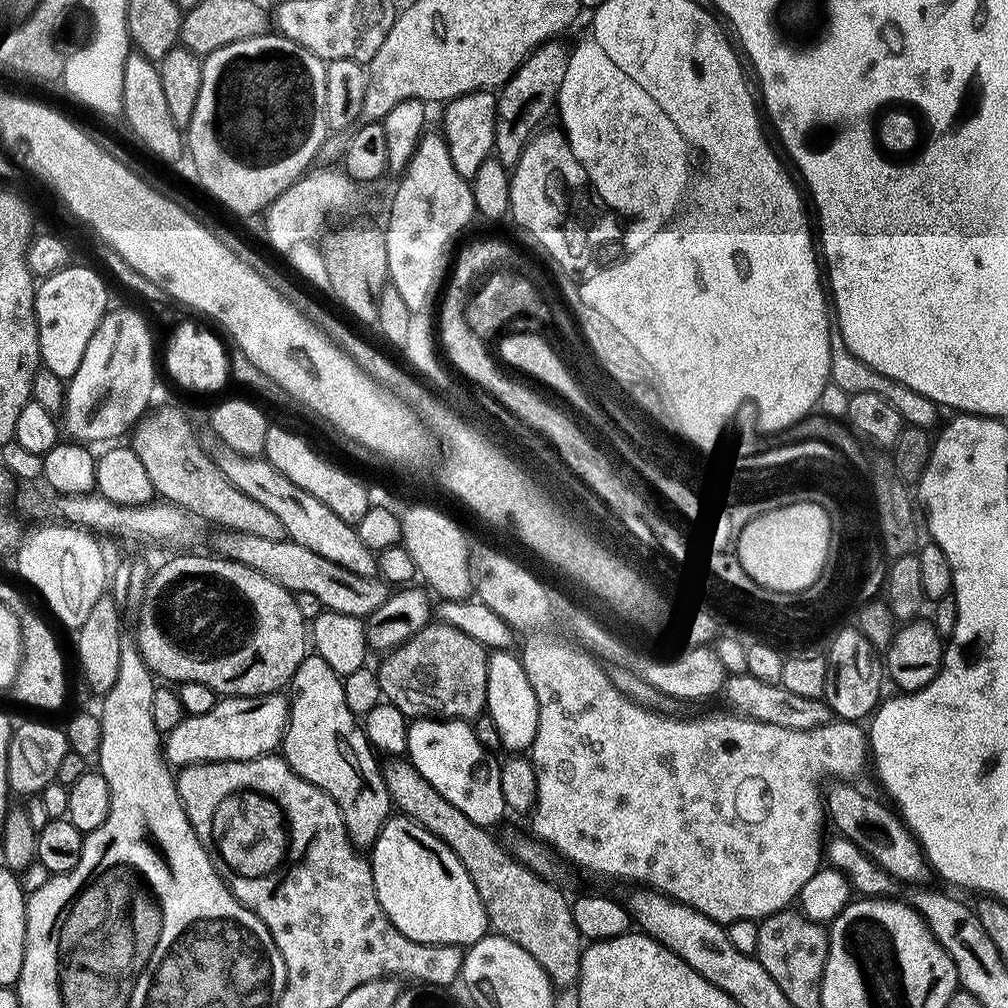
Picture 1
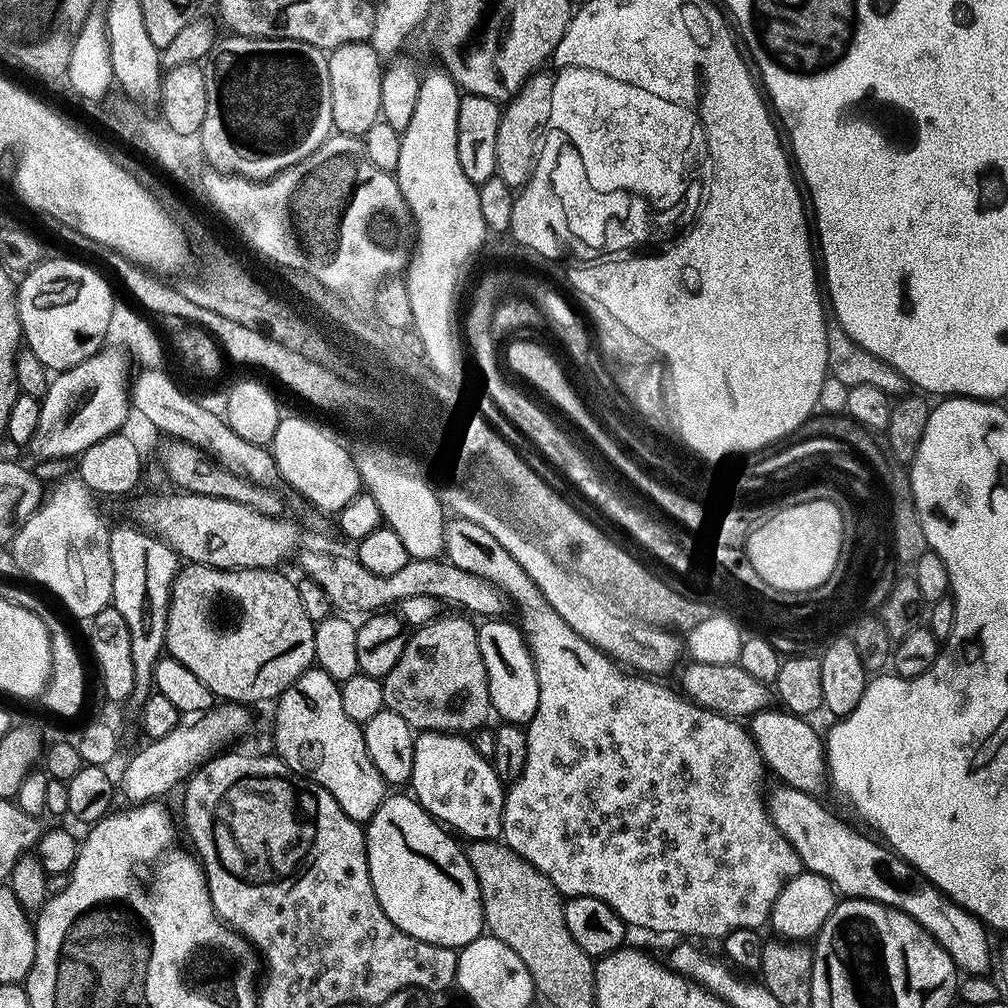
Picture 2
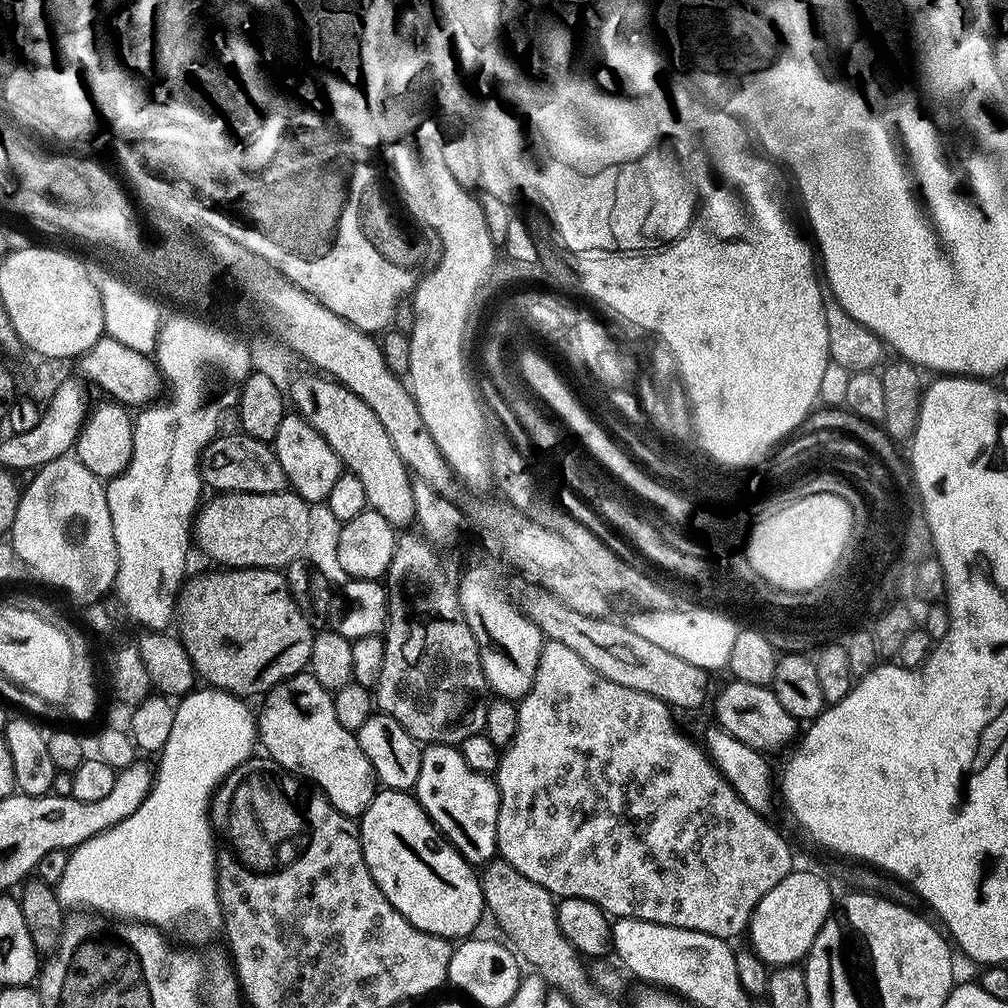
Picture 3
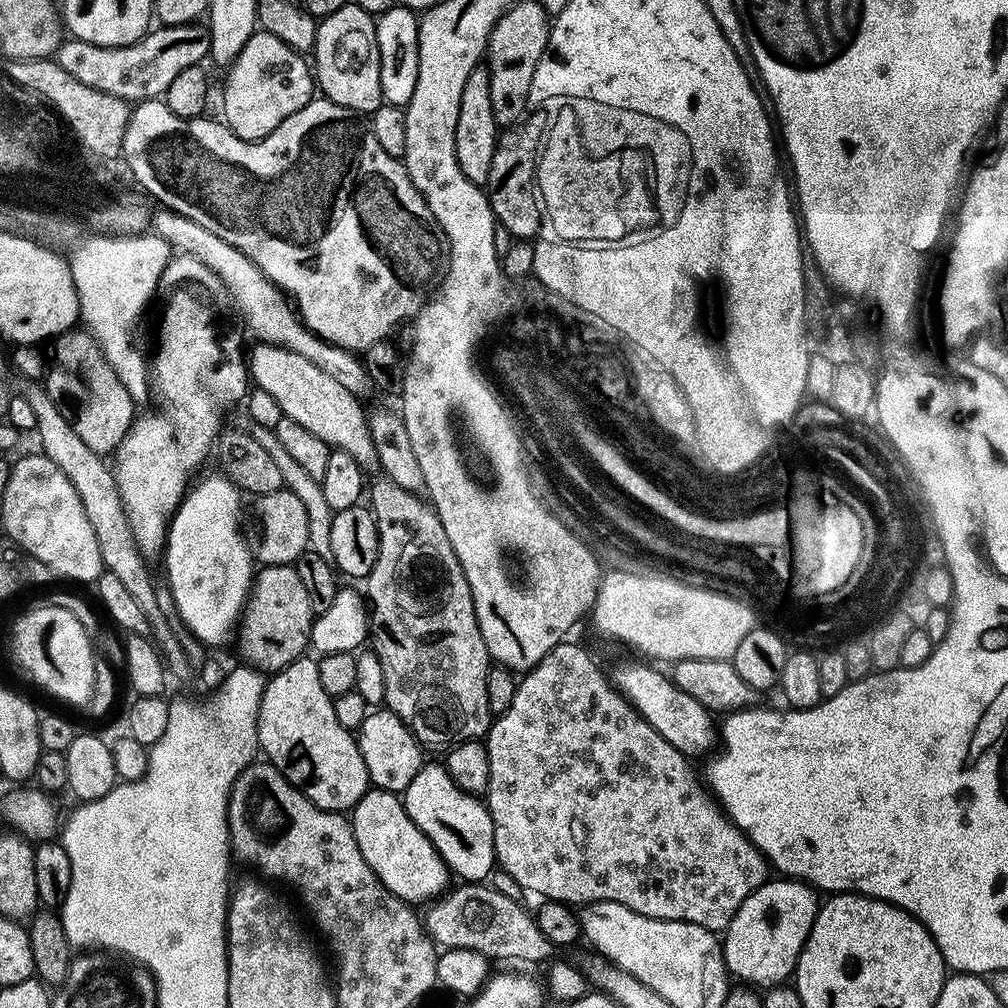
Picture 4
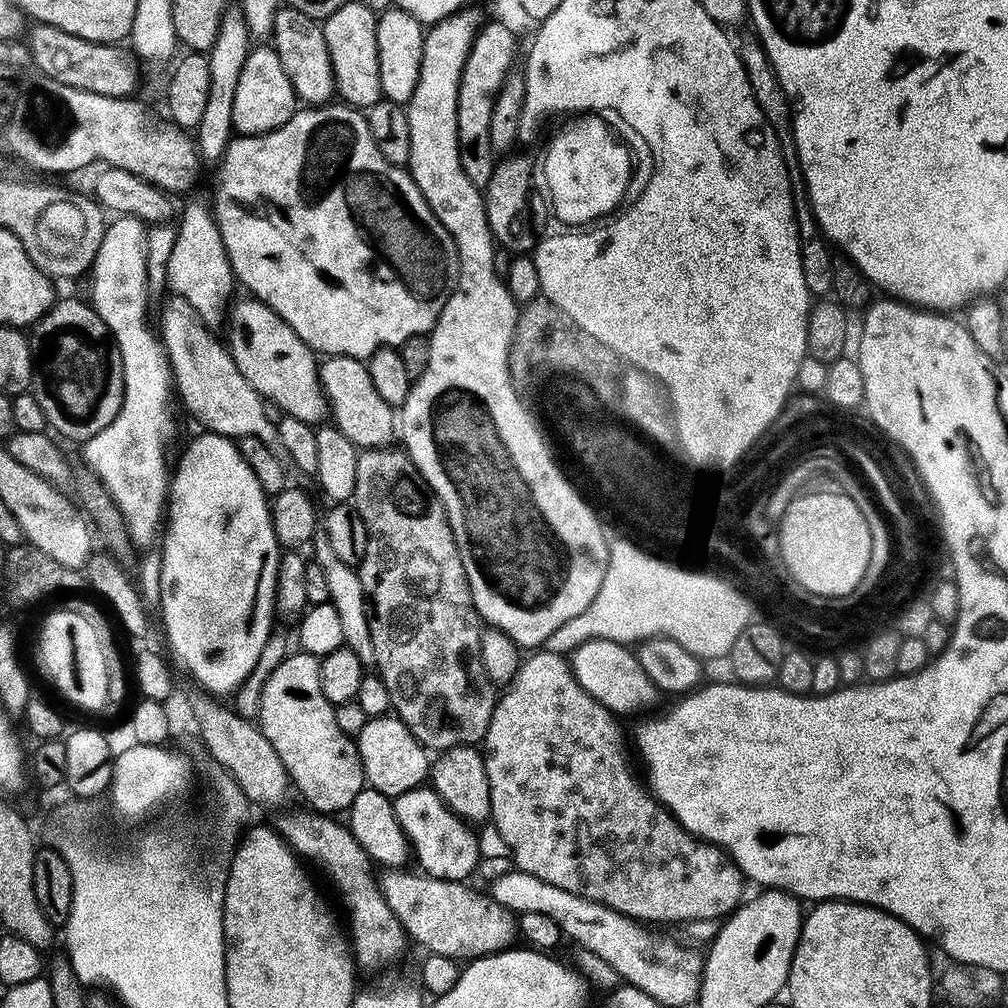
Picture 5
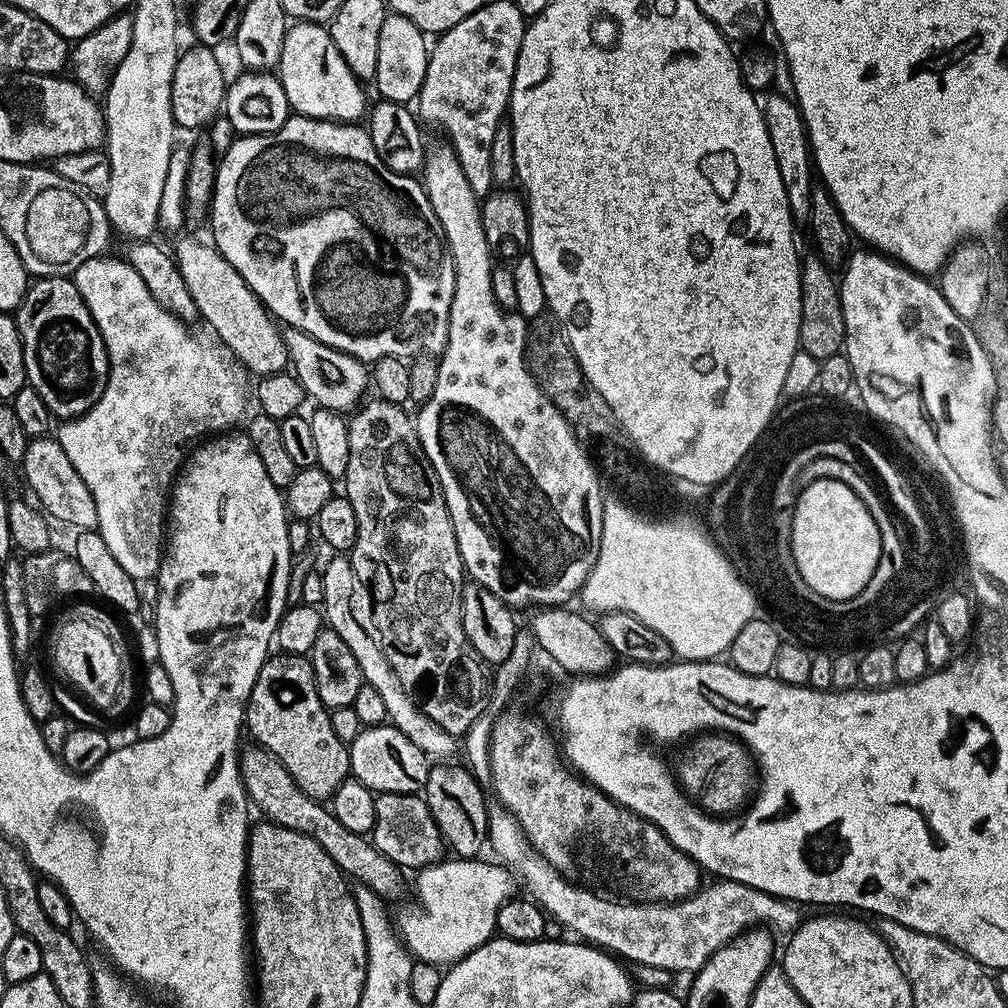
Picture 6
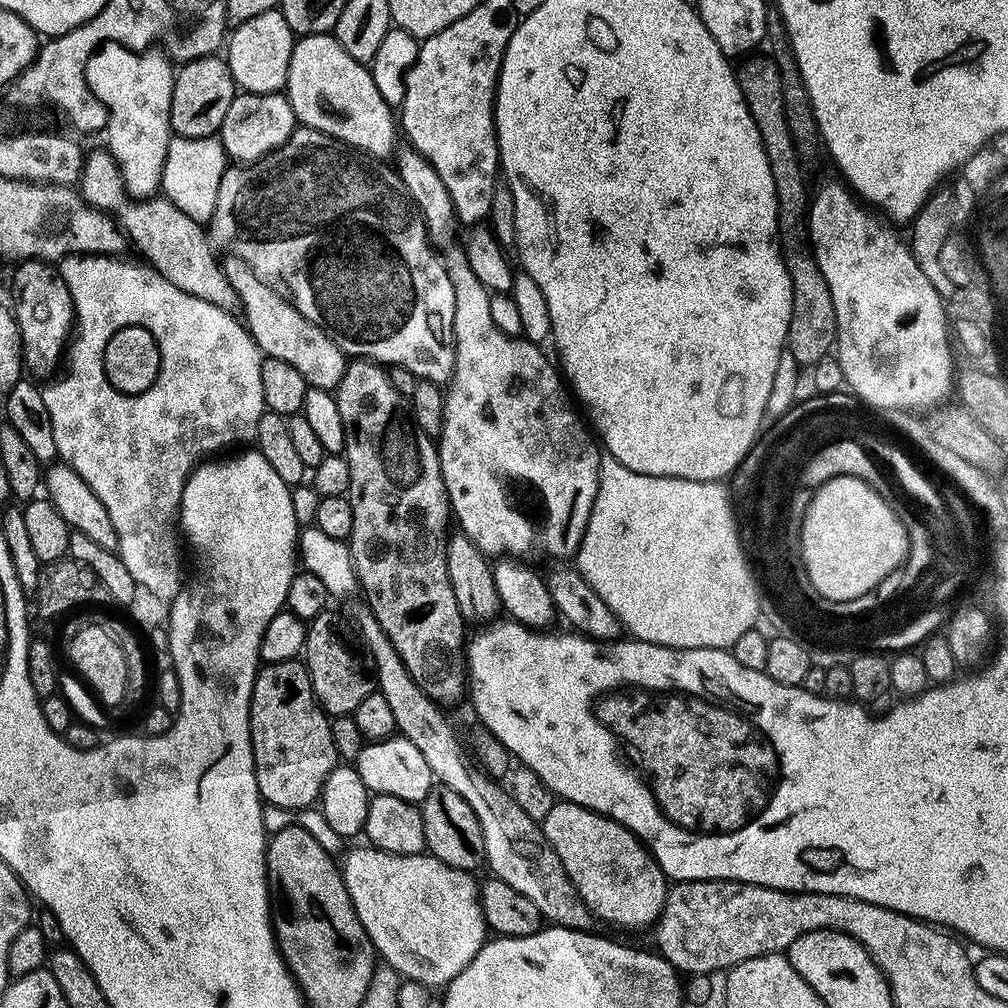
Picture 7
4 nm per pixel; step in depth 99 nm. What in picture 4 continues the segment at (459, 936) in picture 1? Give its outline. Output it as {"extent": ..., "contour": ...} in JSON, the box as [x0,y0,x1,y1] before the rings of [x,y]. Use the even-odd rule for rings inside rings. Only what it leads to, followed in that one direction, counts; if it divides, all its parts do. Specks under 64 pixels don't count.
{"extent":[350,787,449,906],"contour":[[[373,787],[352,809],[350,823],[358,842],[358,850],[362,850],[362,858],[366,858],[370,870],[378,874],[382,886],[386,886],[390,894],[409,906],[417,906],[431,902],[449,891],[448,867],[438,850],[434,850],[430,838],[426,838],[426,834],[414,826],[406,814],[403,799],[397,793]]]}

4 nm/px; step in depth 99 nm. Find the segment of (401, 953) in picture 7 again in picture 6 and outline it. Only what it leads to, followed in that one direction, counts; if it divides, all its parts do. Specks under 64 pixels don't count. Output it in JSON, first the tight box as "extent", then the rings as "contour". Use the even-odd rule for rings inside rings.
{"extent":[394,858,518,966],"contour":[[[444,858],[415,873],[416,900],[420,908],[402,909],[394,924],[404,947],[419,963],[451,966],[493,939],[498,910],[507,900],[513,899],[515,892],[512,891],[518,888],[518,884],[508,869],[498,862],[491,863],[487,864],[484,858]]]}

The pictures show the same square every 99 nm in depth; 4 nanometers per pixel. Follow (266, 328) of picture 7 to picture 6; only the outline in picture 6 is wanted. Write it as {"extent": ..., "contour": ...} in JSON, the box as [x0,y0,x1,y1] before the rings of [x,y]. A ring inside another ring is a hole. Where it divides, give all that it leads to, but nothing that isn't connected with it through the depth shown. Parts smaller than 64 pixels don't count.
{"extent":[282,327,370,414],"contour":[[[285,327],[282,335],[291,369],[304,387],[309,401],[317,400],[315,403],[319,407],[348,414],[365,399],[364,391],[370,388],[370,368],[365,361],[354,358],[348,352],[334,350],[296,328]]]}

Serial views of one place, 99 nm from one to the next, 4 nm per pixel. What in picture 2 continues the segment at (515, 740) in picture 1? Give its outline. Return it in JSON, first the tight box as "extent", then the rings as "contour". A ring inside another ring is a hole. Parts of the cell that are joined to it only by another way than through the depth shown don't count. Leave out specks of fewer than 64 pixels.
{"extent":[477,618,538,726],"contour":[[[488,618],[477,627],[478,650],[482,650],[482,662],[486,666],[493,713],[497,717],[500,715],[501,721],[524,726],[531,720],[534,710],[538,710],[538,678],[524,633],[515,623],[506,621]]]}

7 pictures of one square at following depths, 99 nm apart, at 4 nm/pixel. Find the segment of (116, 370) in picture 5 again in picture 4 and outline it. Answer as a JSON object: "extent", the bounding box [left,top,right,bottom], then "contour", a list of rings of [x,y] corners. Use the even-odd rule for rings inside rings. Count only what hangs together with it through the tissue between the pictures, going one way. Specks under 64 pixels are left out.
{"extent":[43,330,137,457],"contour":[[[73,330],[55,337],[56,360],[60,365],[50,367],[43,377],[44,388],[50,398],[59,402],[60,411],[64,413],[78,438],[90,446],[99,456],[107,457],[115,453],[116,447],[126,438],[132,429],[132,421],[137,415],[137,405],[132,403],[122,382],[104,357],[99,342],[88,330]]]}

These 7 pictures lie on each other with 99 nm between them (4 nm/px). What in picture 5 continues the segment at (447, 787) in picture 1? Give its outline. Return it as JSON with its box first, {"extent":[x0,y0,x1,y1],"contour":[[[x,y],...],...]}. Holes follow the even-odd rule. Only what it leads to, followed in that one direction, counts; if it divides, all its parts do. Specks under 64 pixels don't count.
{"extent":[392,786,480,881],"contour":[[[431,786],[412,788],[409,792],[403,792],[392,800],[392,809],[396,811],[396,821],[400,823],[400,829],[408,840],[411,851],[414,853],[414,860],[421,864],[423,871],[429,876],[439,880],[467,881],[468,875],[476,868],[480,860],[480,844],[471,827],[460,817],[456,816],[444,805],[444,799]]]}

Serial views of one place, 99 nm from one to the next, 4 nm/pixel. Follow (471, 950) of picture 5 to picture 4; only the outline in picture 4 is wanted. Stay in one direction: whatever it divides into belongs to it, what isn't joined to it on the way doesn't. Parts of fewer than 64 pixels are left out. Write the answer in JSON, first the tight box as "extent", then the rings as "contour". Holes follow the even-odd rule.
{"extent":[422,882,554,964],"contour":[[[464,882],[459,886],[431,901],[427,905],[428,913],[423,913],[422,923],[433,944],[444,950],[474,950],[492,962],[521,960],[524,964],[540,964],[554,952],[554,945],[536,925],[535,915],[518,901],[496,888],[487,888],[489,885],[484,882]]]}

